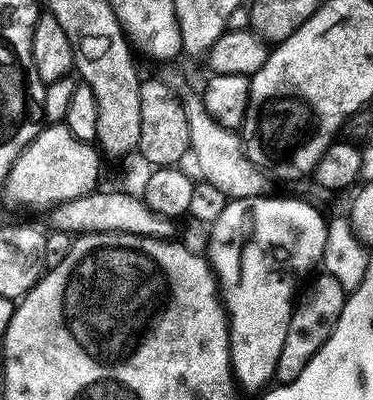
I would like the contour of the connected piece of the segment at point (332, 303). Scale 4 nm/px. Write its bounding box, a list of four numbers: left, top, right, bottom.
[274,273,348,384]

